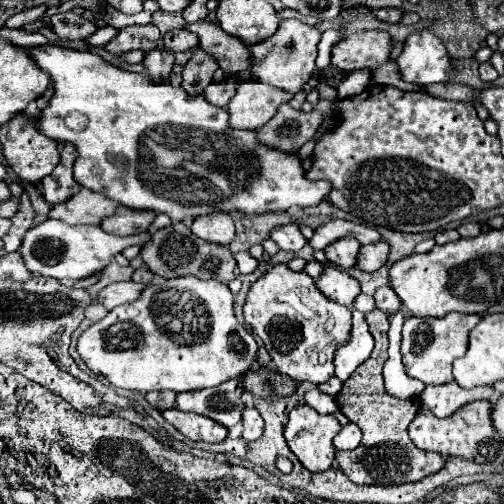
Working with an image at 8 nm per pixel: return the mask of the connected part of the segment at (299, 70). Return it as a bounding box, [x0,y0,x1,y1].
[248,20,322,94]

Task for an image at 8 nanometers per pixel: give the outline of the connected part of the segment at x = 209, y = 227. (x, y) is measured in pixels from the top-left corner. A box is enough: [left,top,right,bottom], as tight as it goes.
[192,214,234,246]

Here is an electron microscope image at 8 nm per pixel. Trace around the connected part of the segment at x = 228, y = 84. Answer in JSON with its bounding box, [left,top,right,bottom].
[204,76,240,108]

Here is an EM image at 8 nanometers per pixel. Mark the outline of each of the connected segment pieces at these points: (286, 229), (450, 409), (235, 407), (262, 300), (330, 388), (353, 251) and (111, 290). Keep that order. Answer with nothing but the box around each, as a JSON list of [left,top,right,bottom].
[[270,224,306,252],[420,382,496,418],[176,380,242,428],[244,264,326,336],[318,376,342,398],[326,238,360,268],[98,282,146,310]]

